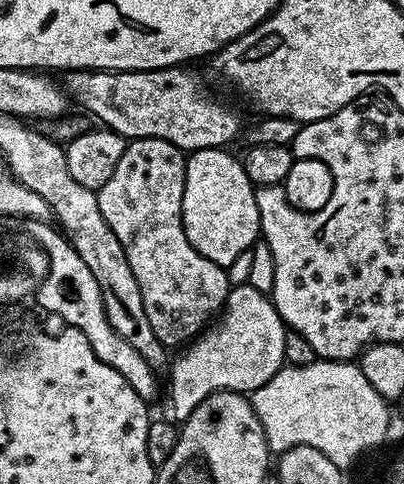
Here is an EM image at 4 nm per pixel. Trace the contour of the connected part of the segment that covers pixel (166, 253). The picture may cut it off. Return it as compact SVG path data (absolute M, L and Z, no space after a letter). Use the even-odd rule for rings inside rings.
M134 138L126 145L107 184L103 184L96 191L99 212L103 212L107 228L111 228L115 236L119 236L119 244L123 244L123 252L127 256L127 264L131 264L131 272L135 272L135 280L139 280L139 292L143 292L143 312L147 312L147 324L151 324L151 332L159 336L166 348L177 345L180 347L198 337L222 313L231 289L228 269L207 260L207 256L199 256L199 252L191 248L191 240L187 240L187 232L181 219L185 160L186 155L181 149L167 140Z

